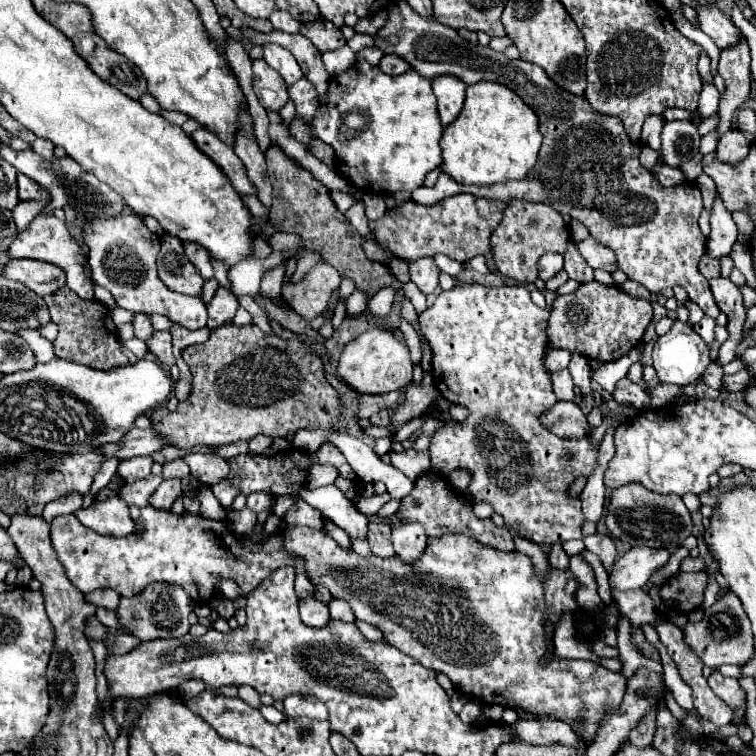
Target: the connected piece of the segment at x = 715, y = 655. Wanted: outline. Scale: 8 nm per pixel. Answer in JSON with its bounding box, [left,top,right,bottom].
[682,592,754,668]

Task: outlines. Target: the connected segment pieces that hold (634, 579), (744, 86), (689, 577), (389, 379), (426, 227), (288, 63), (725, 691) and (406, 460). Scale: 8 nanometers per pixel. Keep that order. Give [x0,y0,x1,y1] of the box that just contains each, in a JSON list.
[[610,548,670,590],[716,44,750,138],[660,572,706,612],[338,326,412,394],[374,194,506,270],[264,44,304,86],[708,672,746,722],[390,450,430,482]]

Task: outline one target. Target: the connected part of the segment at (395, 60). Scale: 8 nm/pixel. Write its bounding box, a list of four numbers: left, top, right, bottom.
[380,56,410,74]

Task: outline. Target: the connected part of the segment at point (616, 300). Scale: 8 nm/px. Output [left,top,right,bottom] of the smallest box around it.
[548,282,652,362]

